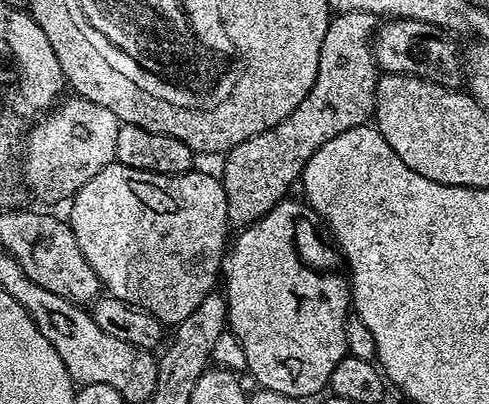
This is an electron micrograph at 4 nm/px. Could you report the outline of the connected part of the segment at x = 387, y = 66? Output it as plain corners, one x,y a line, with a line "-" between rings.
412,18
387,20
378,27
373,39
376,67
385,74
408,74
428,78
442,86
459,88
465,82
465,62
461,50
455,47
456,39
439,26
425,24

